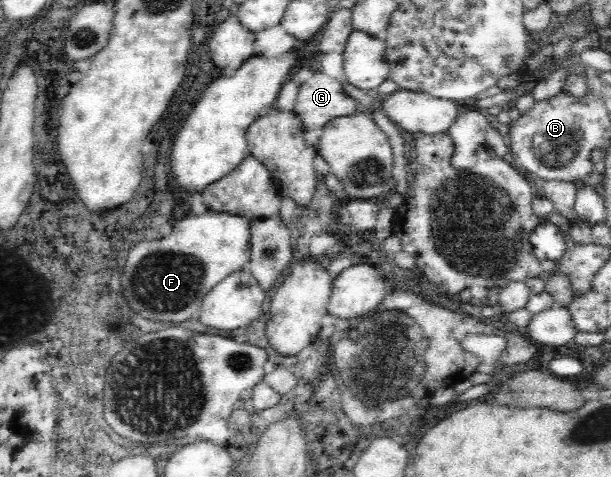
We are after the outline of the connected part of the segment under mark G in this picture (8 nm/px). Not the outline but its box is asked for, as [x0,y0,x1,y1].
[293,71,361,132]

